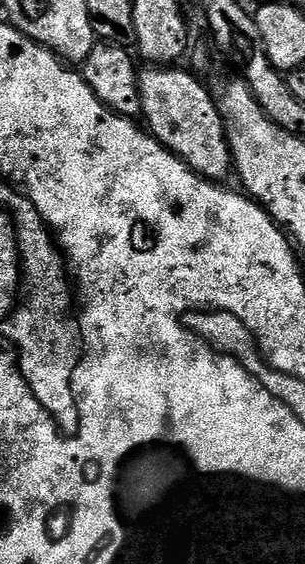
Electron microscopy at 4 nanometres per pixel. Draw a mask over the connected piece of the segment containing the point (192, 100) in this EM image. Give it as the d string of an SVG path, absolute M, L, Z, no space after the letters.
M155 64L139 70L142 121L151 137L156 138L169 152L182 158L194 174L208 178L211 182L226 183L226 178L232 177L233 163L223 113L219 111L208 87L206 90L189 71L175 69L179 68L164 68Z

